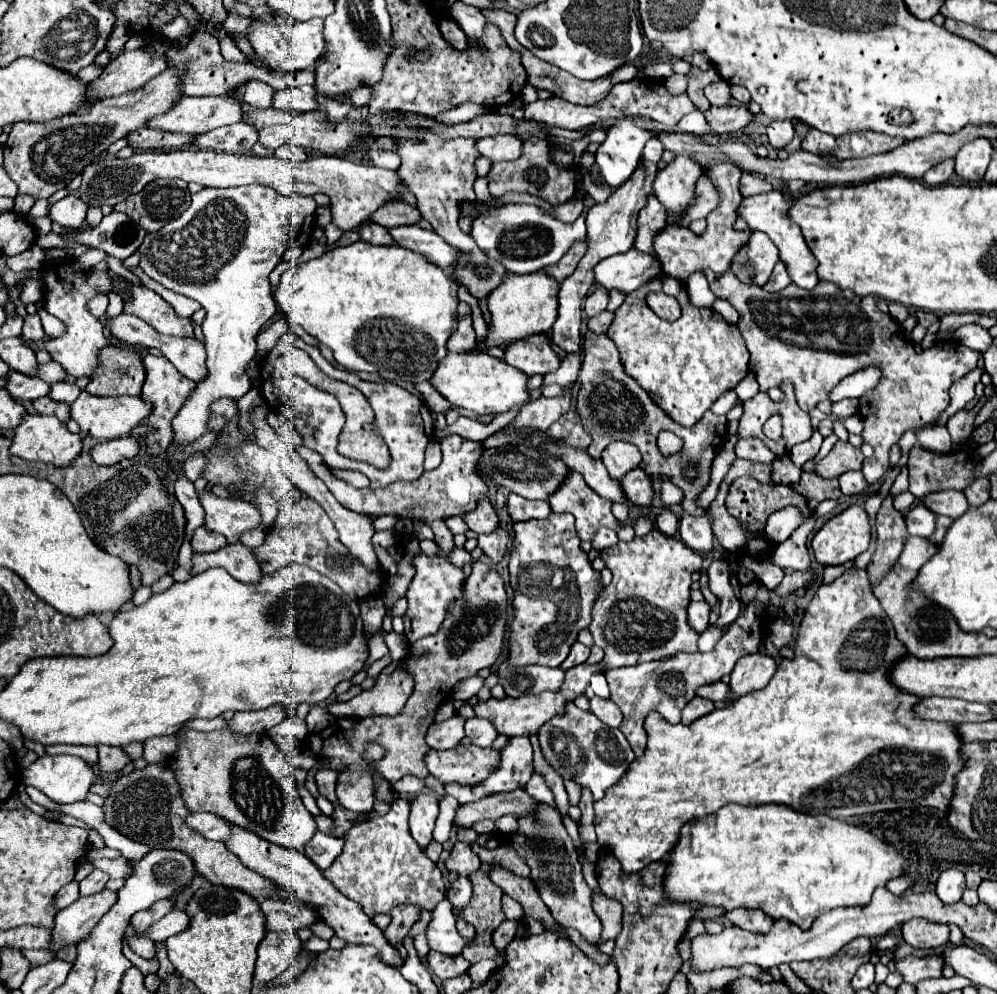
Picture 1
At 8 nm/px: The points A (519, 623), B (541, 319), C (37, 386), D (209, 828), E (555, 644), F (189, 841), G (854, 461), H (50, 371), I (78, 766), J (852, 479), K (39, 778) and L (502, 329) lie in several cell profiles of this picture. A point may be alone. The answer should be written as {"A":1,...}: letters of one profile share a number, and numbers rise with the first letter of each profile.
{"A":1,"B":2,"C":3,"D":4,"E":1,"F":5,"G":6,"H":7,"I":8,"J":9,"K":8,"L":2}

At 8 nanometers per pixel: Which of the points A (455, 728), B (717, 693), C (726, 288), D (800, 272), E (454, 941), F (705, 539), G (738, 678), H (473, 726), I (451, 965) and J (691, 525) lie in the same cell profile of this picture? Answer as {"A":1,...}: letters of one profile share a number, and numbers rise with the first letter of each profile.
{"A":1,"B":2,"C":3,"D":4,"E":5,"F":6,"G":7,"H":8,"I":9,"J":6}

